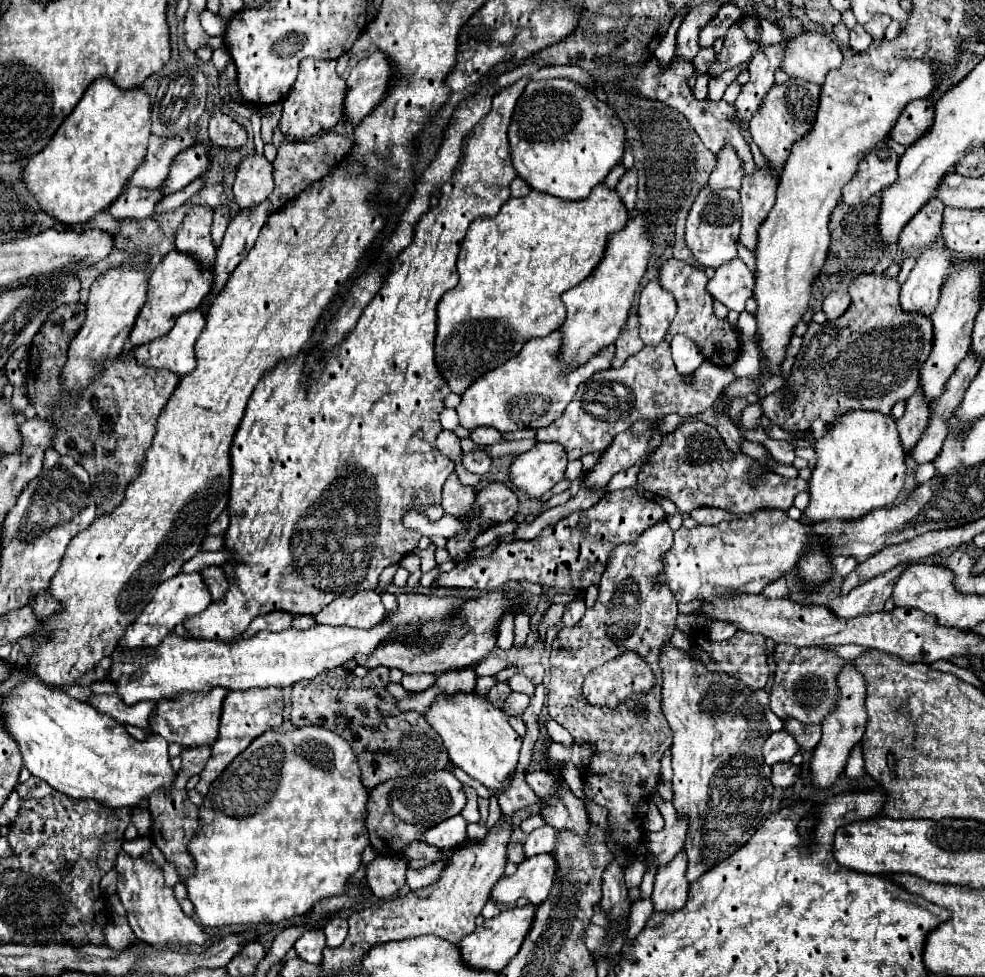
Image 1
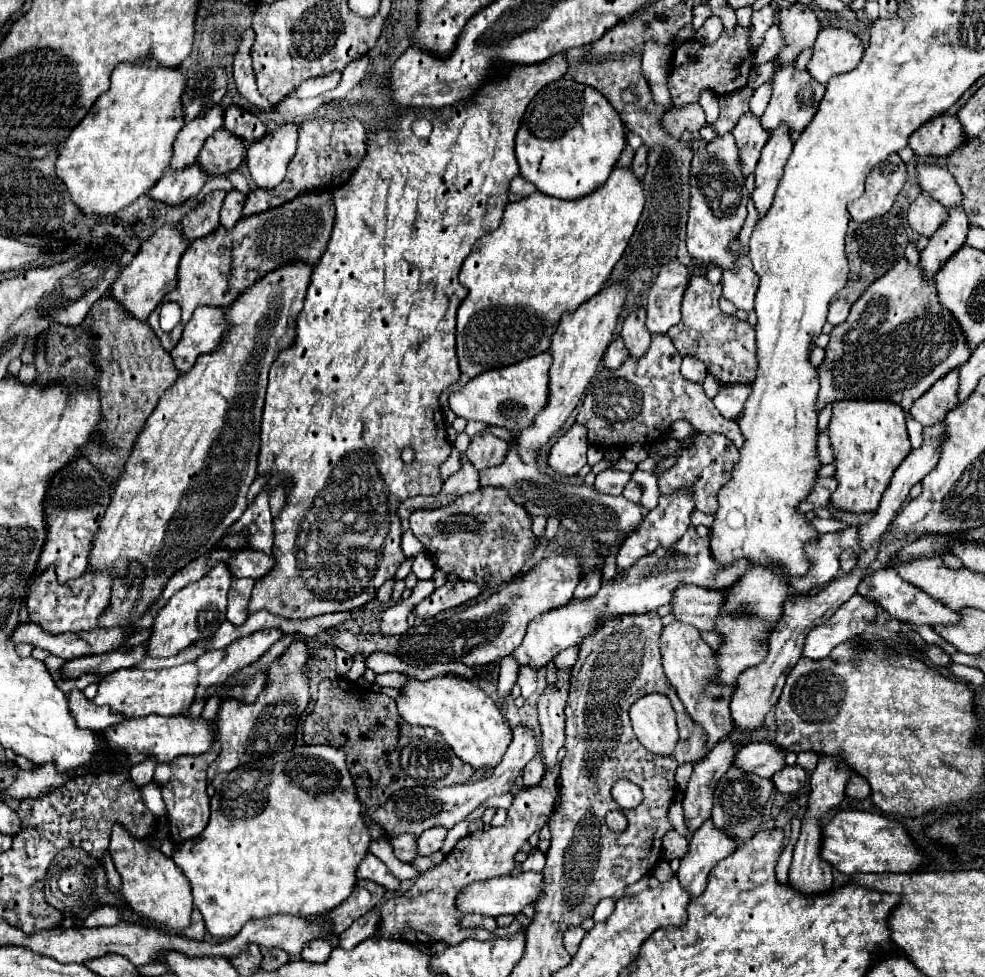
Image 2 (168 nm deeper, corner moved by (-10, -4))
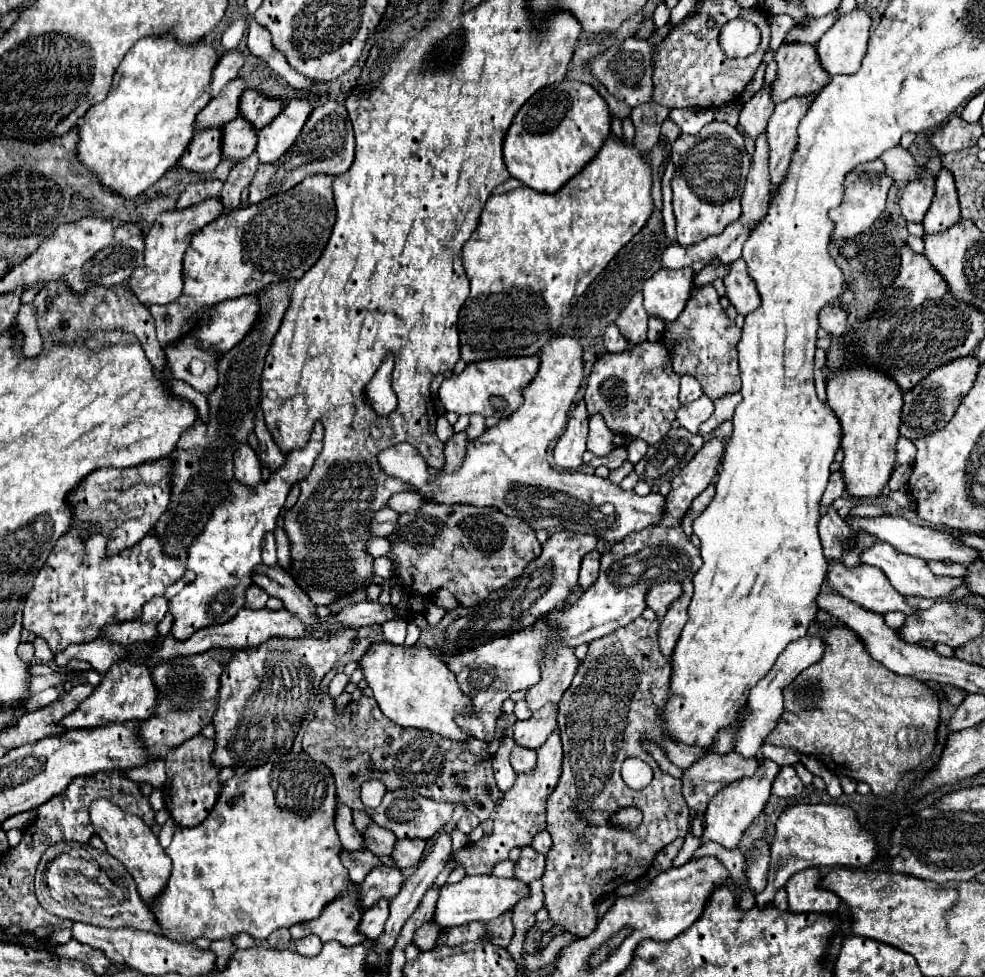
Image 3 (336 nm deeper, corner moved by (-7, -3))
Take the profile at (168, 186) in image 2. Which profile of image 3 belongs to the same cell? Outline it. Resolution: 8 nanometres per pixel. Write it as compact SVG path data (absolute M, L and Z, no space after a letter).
M208 129L194 133L190 145L176 163L176 169L212 173L220 161L220 129Z

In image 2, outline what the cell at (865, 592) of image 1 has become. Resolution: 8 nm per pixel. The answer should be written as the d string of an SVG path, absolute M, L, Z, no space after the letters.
M855 594L849 602L845 602L829 620L819 624L819 628L811 628L803 644L803 656L811 660L823 660L837 644L859 636L869 622L875 618L877 606Z

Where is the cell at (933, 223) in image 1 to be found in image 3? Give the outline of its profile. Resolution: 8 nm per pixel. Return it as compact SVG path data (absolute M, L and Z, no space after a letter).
M940 157L930 159L926 167L928 167L928 175L918 183L908 183L902 191L900 209L902 209L902 217L908 223L922 223L926 211L930 209L934 197L934 177L940 171Z

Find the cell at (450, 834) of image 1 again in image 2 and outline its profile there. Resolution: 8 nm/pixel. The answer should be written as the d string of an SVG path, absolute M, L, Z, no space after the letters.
M431 828L427 832L423 832L419 838L417 838L417 854L419 856L429 856L433 852L437 852L445 840L445 834L447 830L445 828Z

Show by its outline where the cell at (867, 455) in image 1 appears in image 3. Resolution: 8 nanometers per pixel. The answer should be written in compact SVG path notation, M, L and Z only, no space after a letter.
M856 367L856 371L840 371L826 383L828 407L836 413L842 427L842 475L846 493L856 499L880 497L896 463L898 429L902 425L902 393L888 377Z

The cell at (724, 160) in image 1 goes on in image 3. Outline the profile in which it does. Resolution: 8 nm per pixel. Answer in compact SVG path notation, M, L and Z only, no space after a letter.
M760 89L748 103L744 103L740 111L738 125L742 127L744 135L750 139L758 139L762 133L766 133L772 111L774 111L774 103L772 97L768 95L768 89Z

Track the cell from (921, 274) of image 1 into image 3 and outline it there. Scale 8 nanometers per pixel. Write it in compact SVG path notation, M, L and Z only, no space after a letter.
M940 169L936 179L936 193L932 199L932 207L928 209L928 215L924 217L924 229L926 233L942 233L956 225L960 221L960 209L958 209L958 197L956 187L950 171Z

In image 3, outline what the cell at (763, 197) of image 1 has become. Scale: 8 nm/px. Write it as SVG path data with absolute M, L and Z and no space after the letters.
M788 99L784 103L778 103L770 121L768 121L768 175L772 189L778 187L778 183L784 179L786 169L790 165L790 155L796 145L796 129L800 119L806 115L812 101L804 103L802 99Z

